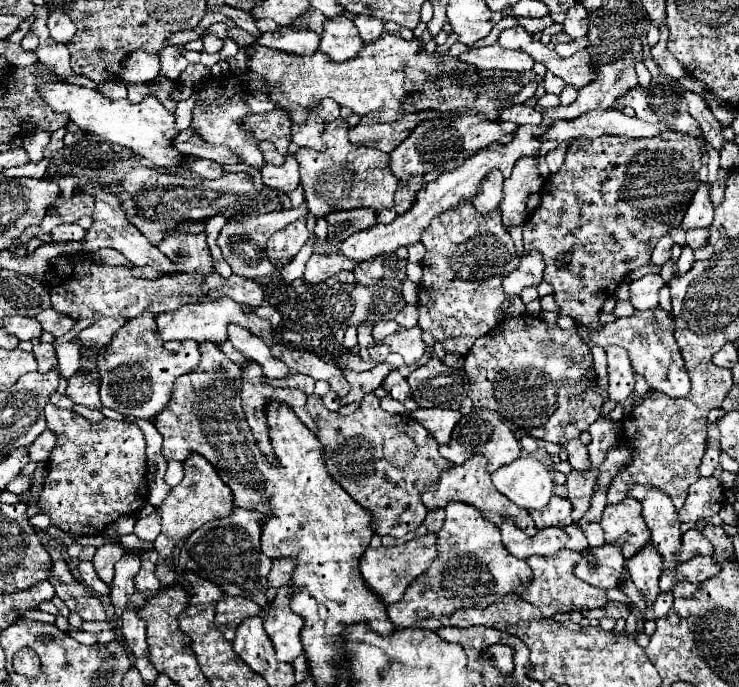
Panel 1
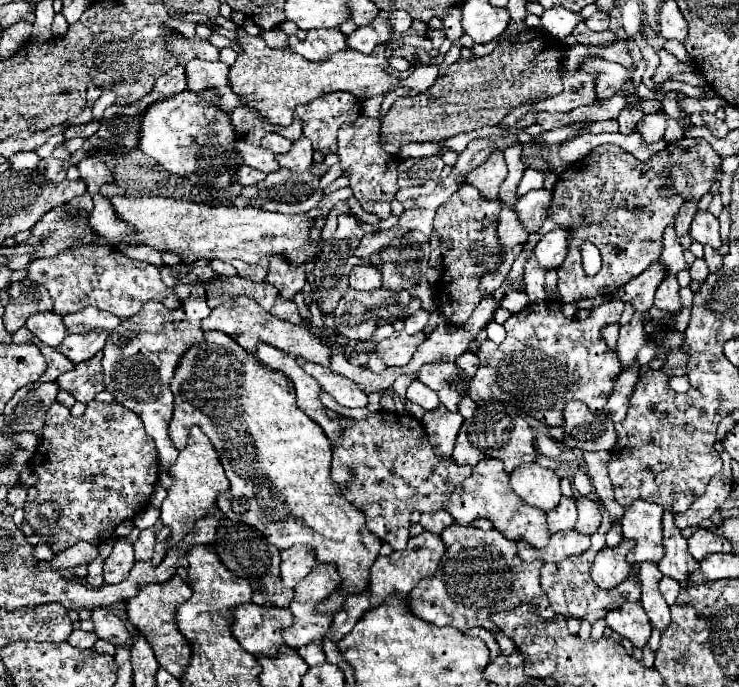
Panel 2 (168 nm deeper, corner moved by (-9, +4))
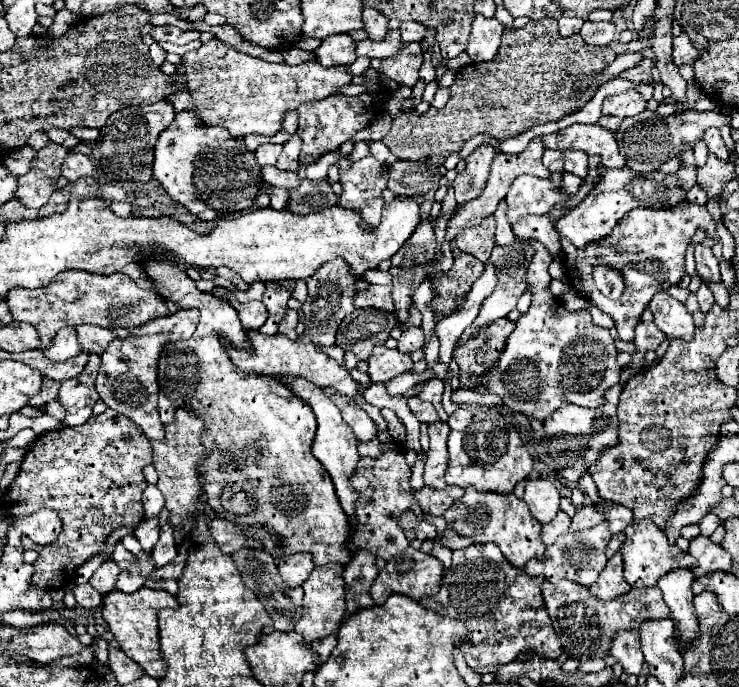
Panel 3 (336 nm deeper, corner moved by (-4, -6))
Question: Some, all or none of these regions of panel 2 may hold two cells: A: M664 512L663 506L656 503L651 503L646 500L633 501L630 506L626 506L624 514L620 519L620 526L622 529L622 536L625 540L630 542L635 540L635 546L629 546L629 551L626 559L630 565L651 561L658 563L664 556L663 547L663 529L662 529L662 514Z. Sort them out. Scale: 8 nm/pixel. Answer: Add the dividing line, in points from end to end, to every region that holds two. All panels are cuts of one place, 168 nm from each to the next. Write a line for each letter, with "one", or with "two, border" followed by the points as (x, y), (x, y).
A: one

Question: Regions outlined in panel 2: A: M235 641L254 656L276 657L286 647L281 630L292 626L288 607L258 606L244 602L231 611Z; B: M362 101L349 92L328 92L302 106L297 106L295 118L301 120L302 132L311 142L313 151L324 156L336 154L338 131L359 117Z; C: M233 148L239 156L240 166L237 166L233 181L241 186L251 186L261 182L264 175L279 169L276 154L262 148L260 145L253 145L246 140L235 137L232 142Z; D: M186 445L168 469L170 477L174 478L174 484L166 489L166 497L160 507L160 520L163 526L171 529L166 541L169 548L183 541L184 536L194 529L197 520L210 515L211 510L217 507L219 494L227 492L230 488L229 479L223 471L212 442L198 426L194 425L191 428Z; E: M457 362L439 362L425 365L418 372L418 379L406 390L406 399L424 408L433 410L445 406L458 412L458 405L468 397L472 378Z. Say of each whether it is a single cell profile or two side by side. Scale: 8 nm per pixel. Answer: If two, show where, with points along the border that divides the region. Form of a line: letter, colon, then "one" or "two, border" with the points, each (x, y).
A: one
B: one
C: two, border (240, 163), (255, 167), (264, 174)
D: one
E: two, border (418, 378), (436, 394), (440, 404)

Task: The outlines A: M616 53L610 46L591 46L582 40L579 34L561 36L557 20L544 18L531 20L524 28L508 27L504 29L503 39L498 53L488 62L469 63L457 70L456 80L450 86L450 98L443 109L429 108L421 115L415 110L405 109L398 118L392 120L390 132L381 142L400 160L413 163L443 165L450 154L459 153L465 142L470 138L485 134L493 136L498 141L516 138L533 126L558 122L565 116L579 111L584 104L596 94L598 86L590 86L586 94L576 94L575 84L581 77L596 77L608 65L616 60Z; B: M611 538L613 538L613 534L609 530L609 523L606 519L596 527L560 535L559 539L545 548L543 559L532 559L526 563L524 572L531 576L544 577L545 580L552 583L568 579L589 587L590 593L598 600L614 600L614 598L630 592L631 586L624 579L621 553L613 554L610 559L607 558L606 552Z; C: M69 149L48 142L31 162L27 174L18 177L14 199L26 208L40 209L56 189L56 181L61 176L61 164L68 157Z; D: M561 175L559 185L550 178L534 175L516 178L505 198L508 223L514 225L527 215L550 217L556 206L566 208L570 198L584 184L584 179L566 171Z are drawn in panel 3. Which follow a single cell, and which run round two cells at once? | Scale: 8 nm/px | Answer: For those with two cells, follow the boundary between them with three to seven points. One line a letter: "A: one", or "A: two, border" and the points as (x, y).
A: one
B: two, border (609, 559), (597, 579), (588, 586)
C: one
D: one

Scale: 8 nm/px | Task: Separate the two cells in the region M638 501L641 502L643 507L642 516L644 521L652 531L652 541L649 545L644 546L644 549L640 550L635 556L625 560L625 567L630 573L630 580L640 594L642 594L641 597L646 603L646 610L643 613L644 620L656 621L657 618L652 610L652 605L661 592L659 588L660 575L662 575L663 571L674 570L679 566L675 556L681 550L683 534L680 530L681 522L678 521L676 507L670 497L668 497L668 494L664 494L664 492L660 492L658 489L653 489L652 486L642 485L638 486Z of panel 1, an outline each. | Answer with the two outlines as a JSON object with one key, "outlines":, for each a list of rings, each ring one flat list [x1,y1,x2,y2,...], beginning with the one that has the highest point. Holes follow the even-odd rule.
{"outlines":[[[638,486,638,501,643,507,642,516,652,531,652,545,661,556,661,569,669,571,679,566,676,554,681,550,681,522,674,503,668,494,652,486]],[[649,543,649,545,644,546,644,549,635,556,625,560,625,567,630,573,630,580,642,594,641,597,646,603,646,610,643,613,644,620,656,621,652,605,661,592,659,579,663,570,661,569,661,556,656,551,655,545]]]}

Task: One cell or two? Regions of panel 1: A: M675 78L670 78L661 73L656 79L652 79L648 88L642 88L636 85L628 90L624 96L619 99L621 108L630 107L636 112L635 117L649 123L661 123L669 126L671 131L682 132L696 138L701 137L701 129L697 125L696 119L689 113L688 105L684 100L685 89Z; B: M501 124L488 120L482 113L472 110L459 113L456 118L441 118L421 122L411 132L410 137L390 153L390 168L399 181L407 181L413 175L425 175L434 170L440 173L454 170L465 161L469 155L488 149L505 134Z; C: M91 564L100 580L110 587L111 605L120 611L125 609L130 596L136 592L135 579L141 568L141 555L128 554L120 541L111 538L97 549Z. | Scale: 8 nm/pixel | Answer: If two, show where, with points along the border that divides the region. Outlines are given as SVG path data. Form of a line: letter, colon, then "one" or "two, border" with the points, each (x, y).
A: one
B: one
C: two, border (126, 552), (114, 564), (113, 578), (110, 585)

